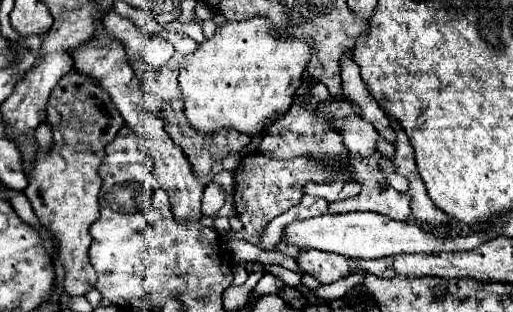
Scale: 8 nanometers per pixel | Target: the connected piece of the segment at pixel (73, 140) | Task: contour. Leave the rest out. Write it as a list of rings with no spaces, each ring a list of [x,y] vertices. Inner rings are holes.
[[[71,70],[67,72],[61,80],[59,86],[53,88],[51,98],[47,102],[47,124],[53,130],[53,142],[51,146],[41,146],[35,138],[33,138],[33,146],[35,146],[35,156],[33,160],[27,160],[27,164],[23,164],[27,168],[27,188],[23,190],[25,196],[29,198],[33,212],[37,214],[37,218],[41,220],[43,226],[47,226],[61,242],[61,262],[65,266],[65,290],[71,296],[79,296],[89,292],[95,282],[97,282],[97,274],[89,262],[87,250],[91,244],[91,234],[89,234],[89,226],[99,218],[99,190],[101,190],[101,178],[97,174],[101,162],[103,162],[103,148],[115,138],[115,134],[121,130],[123,126],[123,118],[117,112],[115,104],[111,102],[109,94],[103,92],[97,84],[93,84],[87,76]]]

